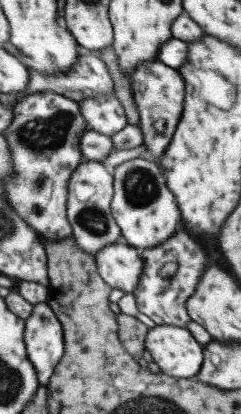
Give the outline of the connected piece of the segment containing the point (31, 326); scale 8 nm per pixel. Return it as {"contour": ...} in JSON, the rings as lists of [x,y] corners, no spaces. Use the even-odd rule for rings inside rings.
{"contour":[[[46,302],[33,305],[31,315],[25,319],[23,340],[27,356],[37,371],[39,384],[47,385],[51,375],[54,373],[55,367],[65,354],[65,342],[63,338],[63,326]]]}

